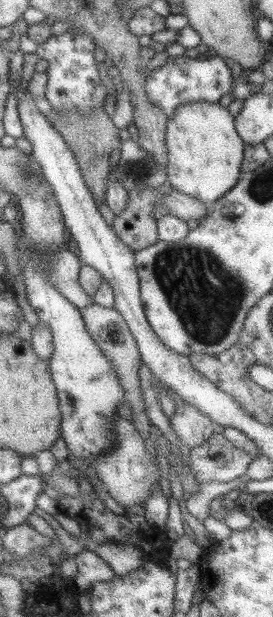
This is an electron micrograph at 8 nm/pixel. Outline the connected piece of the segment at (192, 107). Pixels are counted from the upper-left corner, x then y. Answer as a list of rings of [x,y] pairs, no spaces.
[[[193,101],[178,105],[167,119],[165,146],[167,149],[167,182],[169,185],[211,204],[218,201],[238,181],[245,143],[236,133],[233,117],[218,102]]]

